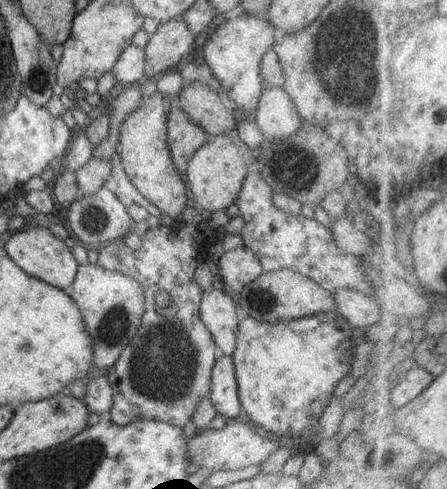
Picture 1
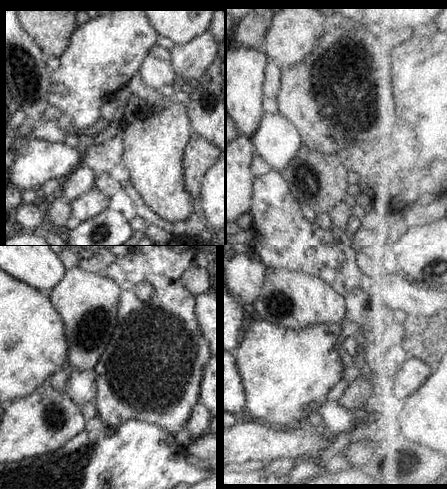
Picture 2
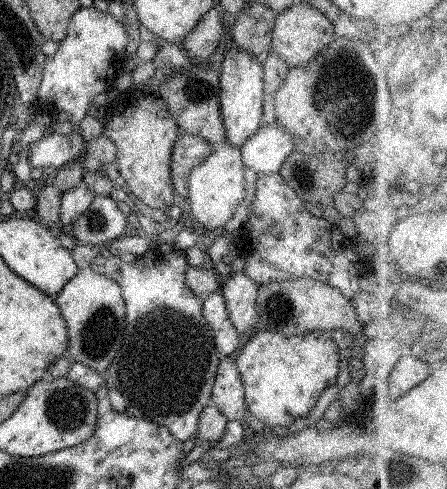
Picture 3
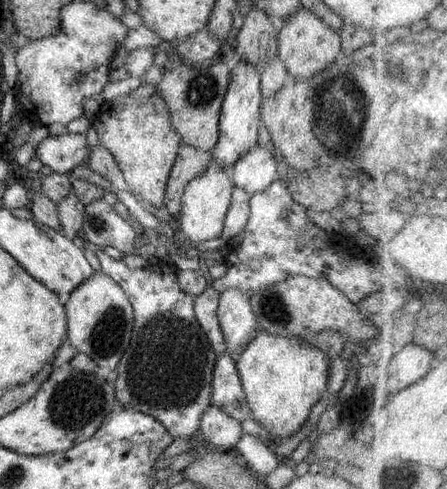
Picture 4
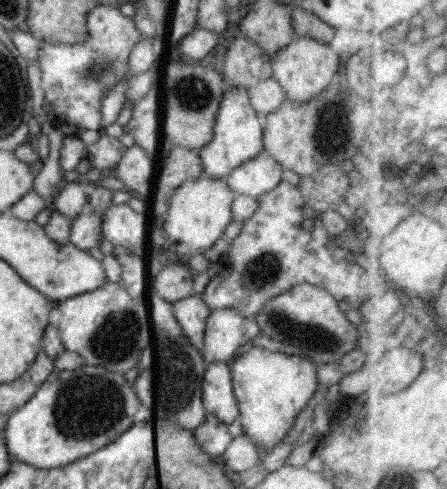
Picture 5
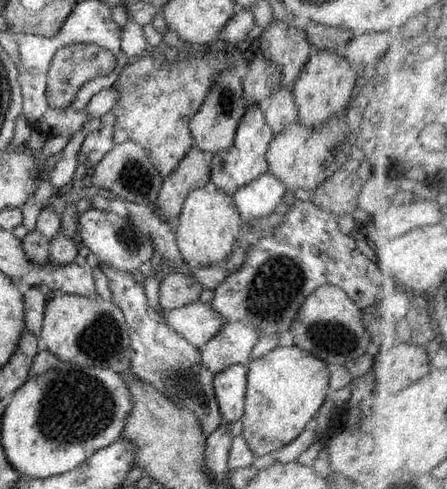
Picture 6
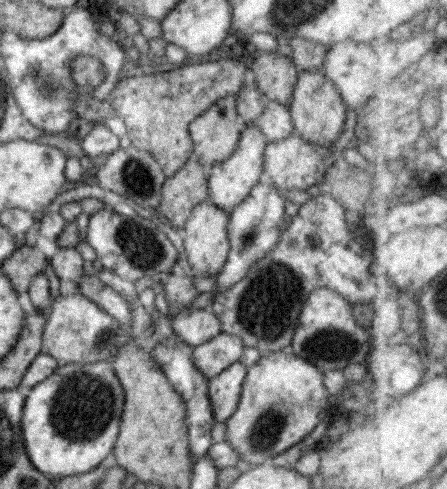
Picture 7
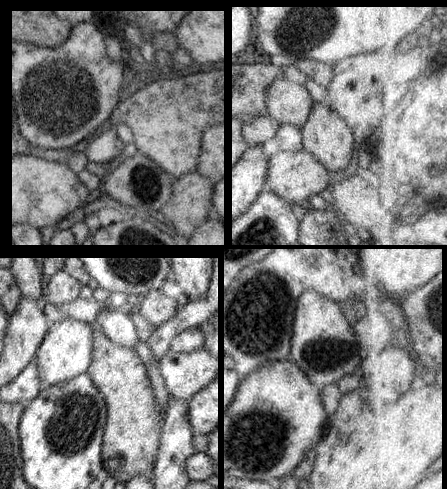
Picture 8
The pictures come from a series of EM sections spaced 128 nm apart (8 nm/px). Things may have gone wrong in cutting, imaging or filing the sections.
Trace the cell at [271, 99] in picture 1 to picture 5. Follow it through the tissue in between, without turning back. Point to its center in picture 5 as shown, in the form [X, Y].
[257, 177]

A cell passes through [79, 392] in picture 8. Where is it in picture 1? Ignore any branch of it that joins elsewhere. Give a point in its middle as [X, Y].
[36, 425]

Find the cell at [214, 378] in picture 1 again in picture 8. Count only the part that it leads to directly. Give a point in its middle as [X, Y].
[207, 409]

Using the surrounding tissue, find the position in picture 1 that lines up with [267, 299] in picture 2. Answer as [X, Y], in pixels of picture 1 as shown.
[257, 298]

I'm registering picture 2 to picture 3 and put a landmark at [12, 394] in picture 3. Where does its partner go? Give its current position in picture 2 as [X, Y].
[4, 397]

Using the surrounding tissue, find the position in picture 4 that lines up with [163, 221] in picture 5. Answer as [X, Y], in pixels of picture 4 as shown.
[176, 226]

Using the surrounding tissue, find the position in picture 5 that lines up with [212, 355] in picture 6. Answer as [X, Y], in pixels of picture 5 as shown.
[198, 355]

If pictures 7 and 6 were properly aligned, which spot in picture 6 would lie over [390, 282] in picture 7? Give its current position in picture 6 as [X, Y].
[395, 282]

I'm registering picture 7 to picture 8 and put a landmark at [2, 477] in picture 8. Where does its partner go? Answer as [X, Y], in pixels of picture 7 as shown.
[12, 458]

